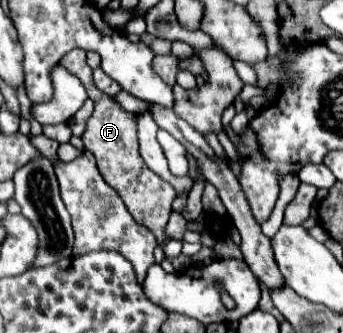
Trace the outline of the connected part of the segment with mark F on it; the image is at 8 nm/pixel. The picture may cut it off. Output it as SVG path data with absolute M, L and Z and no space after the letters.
M76 48L76 50L68 52L60 60L60 64L70 74L80 78L90 100L94 100L94 104L96 104L94 114L88 120L86 132L82 134L86 150L90 150L96 156L100 174L120 194L120 198L124 200L124 204L130 210L130 214L134 216L134 220L138 224L144 224L146 228L150 228L156 234L158 244L162 244L164 242L164 226L166 226L172 212L172 203L176 197L176 192L169 183L156 176L152 170L148 170L140 156L136 114L122 110L122 106L116 102L116 98L112 98L108 94L100 94L100 90L96 90L96 86L92 86L92 68L86 64L86 52L84 50Z

